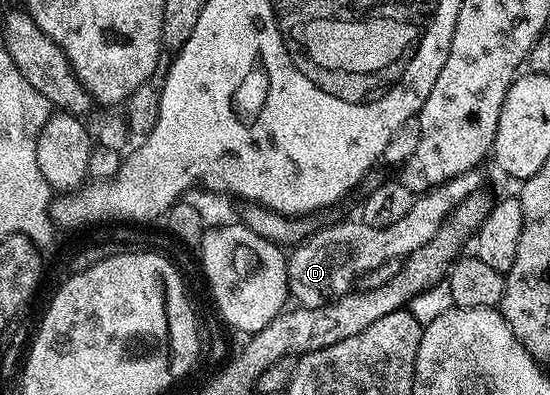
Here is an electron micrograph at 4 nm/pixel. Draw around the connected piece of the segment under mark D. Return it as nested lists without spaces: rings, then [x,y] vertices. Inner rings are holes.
[[[473,170],[453,176],[445,184],[415,195],[412,210],[408,210],[408,214],[404,214],[400,222],[392,222],[392,226],[373,228],[351,222],[330,224],[327,228],[319,227],[311,232],[289,253],[286,261],[289,295],[293,303],[304,308],[320,308],[323,304],[329,304],[339,296],[346,295],[357,285],[354,283],[361,276],[365,277],[381,264],[390,264],[394,259],[397,261],[399,258],[410,256],[434,237],[436,230],[440,230],[446,217],[456,206],[460,206],[460,202],[469,200],[483,187],[480,173],[481,171]]]

